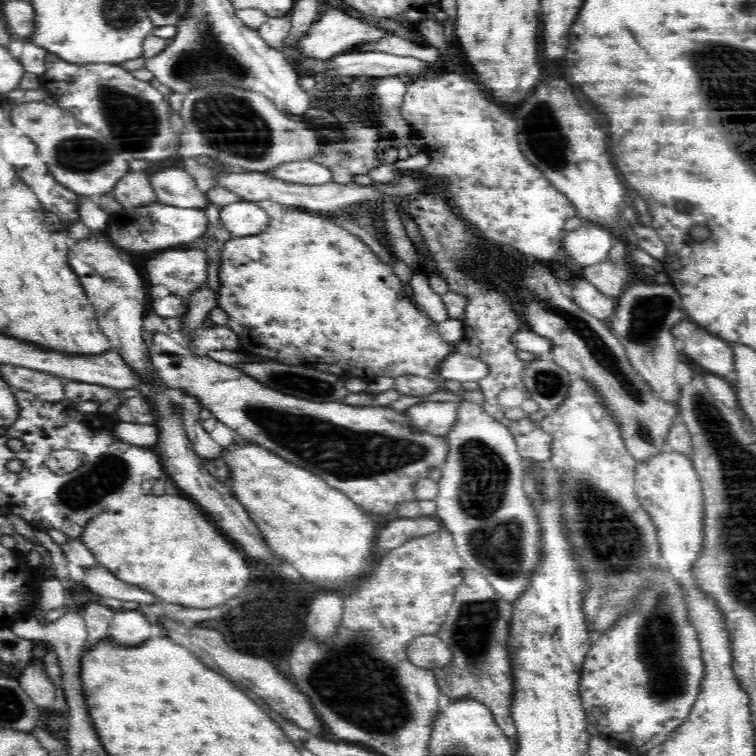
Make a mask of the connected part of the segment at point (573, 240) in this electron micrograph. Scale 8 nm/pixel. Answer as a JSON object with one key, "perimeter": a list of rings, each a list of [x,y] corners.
{"perimeter":[[[585,222],[573,231],[564,231],[561,246],[566,266],[584,269],[604,261],[614,246],[615,237],[610,228],[592,222]]]}

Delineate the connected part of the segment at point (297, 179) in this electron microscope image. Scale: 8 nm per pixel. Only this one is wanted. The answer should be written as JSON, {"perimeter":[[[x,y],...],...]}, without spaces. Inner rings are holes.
{"perimeter":[[[312,159],[280,164],[264,173],[296,184],[326,184],[332,181],[330,169]]]}

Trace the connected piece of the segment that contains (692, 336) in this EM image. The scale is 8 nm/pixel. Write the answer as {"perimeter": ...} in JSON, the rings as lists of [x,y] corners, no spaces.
{"perimeter":[[[688,320],[678,322],[670,328],[672,335],[684,342],[682,353],[700,366],[726,376],[734,372],[734,349],[731,343],[716,335],[706,334],[702,327]]]}

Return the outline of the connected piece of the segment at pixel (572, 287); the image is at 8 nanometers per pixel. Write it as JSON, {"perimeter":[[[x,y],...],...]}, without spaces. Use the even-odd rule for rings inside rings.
{"perimeter":[[[584,278],[574,279],[566,288],[570,298],[582,308],[603,321],[610,319],[618,305],[618,296],[610,297]]]}

